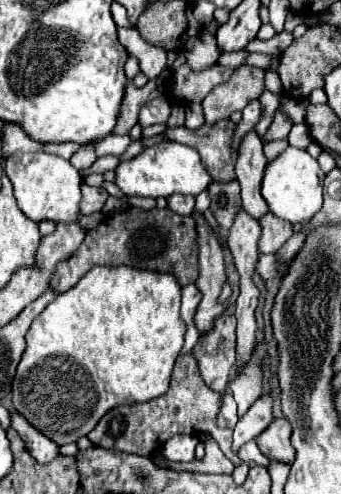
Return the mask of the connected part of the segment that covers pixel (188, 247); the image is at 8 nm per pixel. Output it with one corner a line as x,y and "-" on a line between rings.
128,208
116,216
104,218
98,228
88,230
84,242
80,244
80,248
68,258
56,264
56,270
50,278
50,290
54,294
62,294
66,290
70,290
92,266
132,266
136,270
154,270
154,272
168,272
174,274
180,286
188,286
192,282
196,282
198,278
198,234
196,234
196,220
194,216
178,216
172,214
168,208
158,210
136,210
136,208

